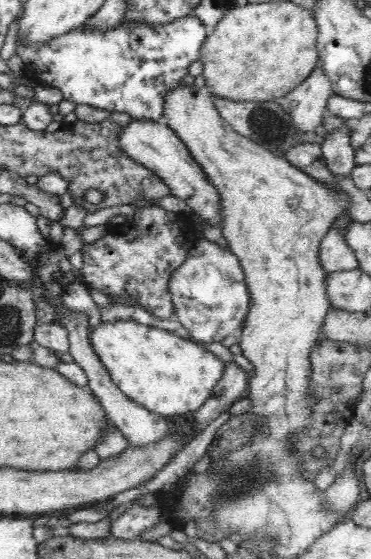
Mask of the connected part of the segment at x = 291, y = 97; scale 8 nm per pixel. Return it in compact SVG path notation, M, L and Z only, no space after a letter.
M318 63L306 81L302 81L296 89L284 97L276 99L276 102L290 114L293 124L299 131L308 133L323 125L327 103L332 95L333 88L330 80Z

